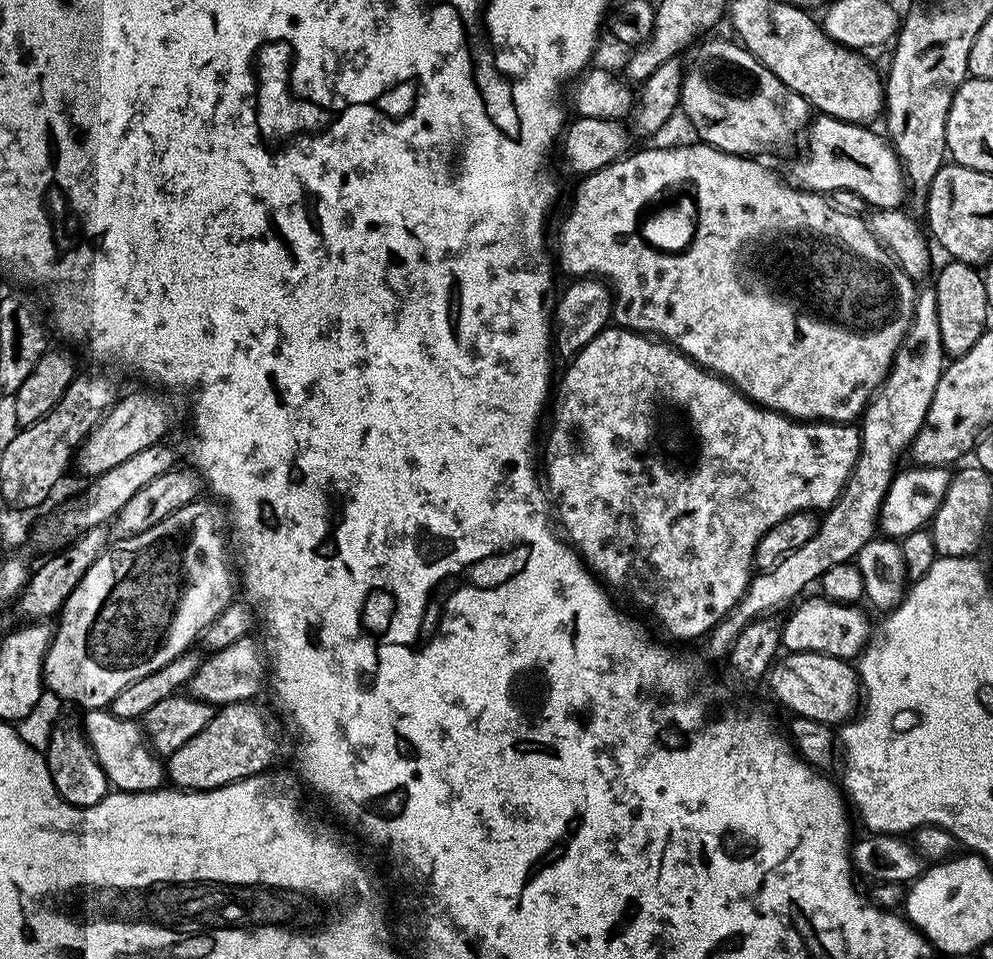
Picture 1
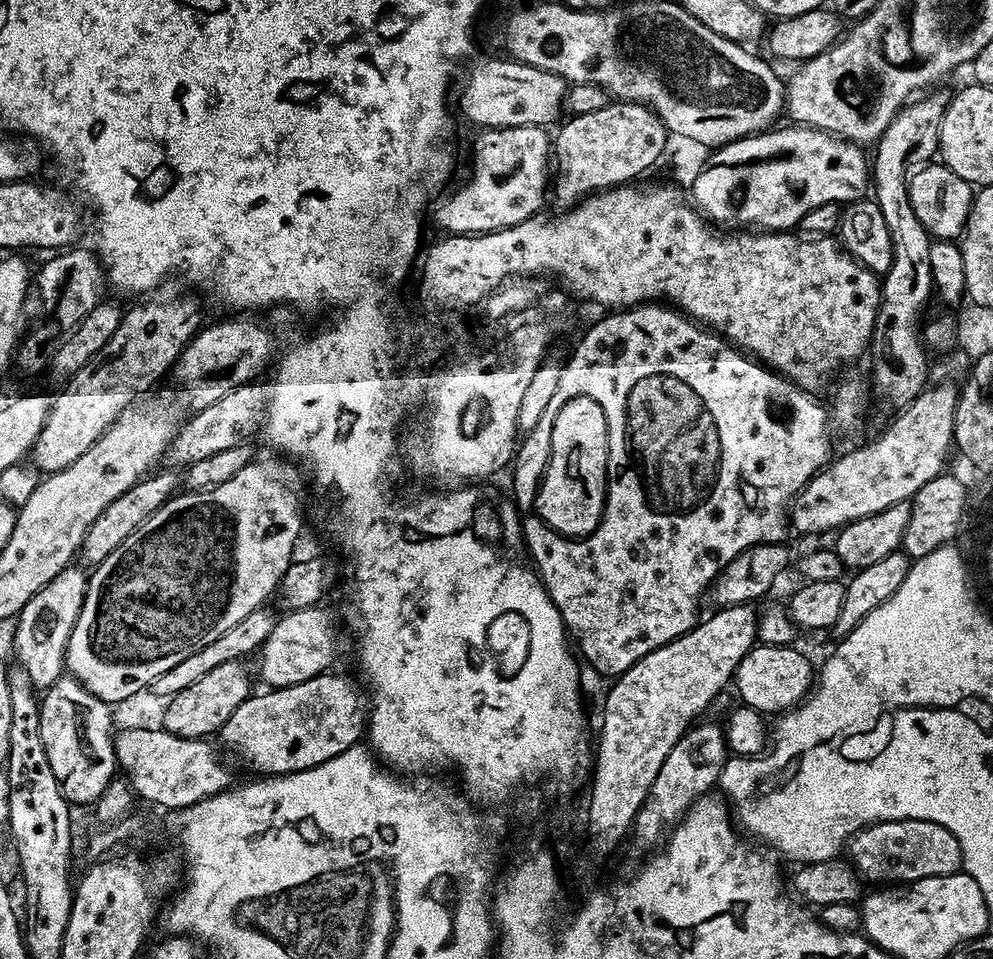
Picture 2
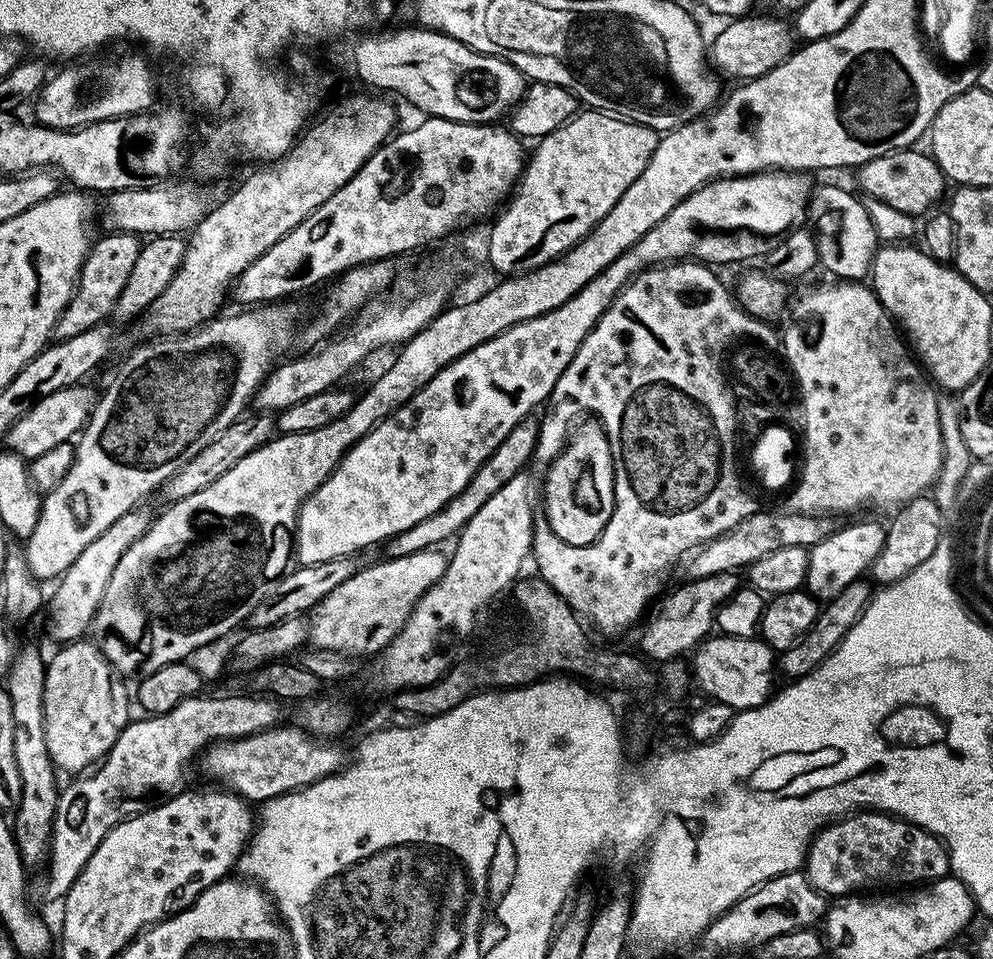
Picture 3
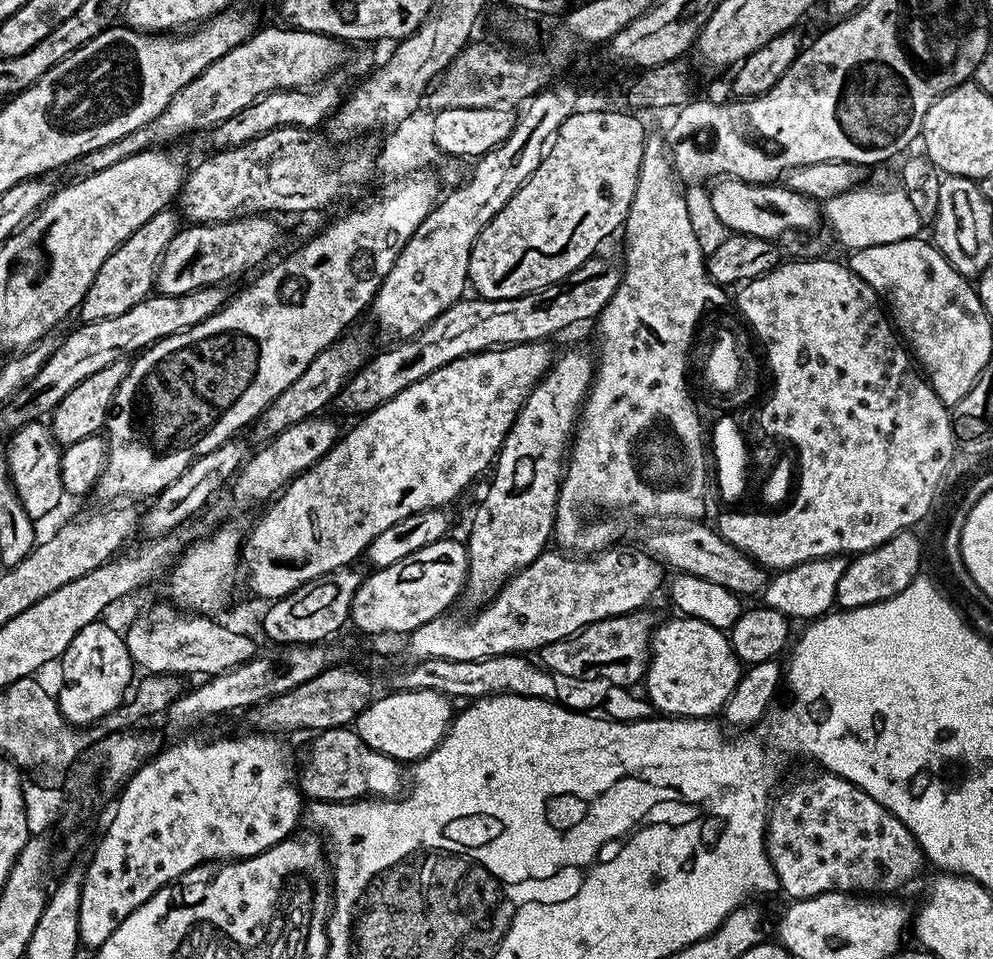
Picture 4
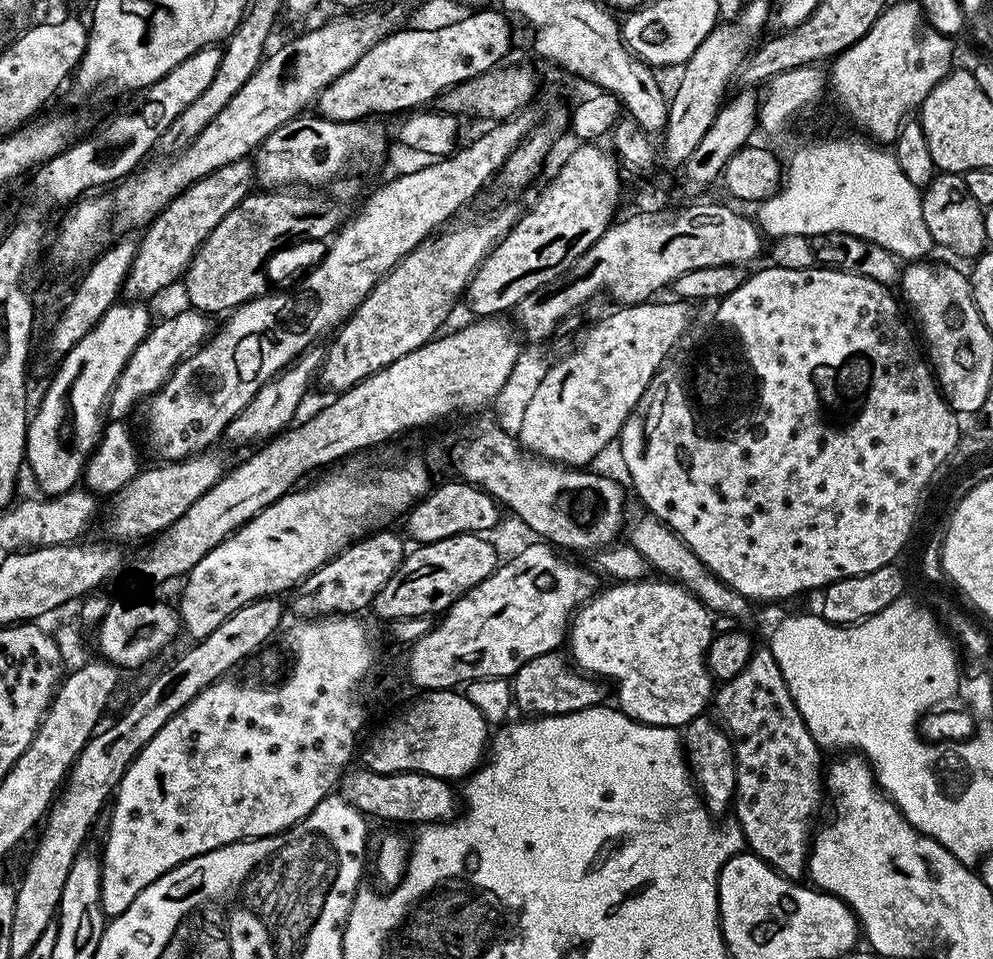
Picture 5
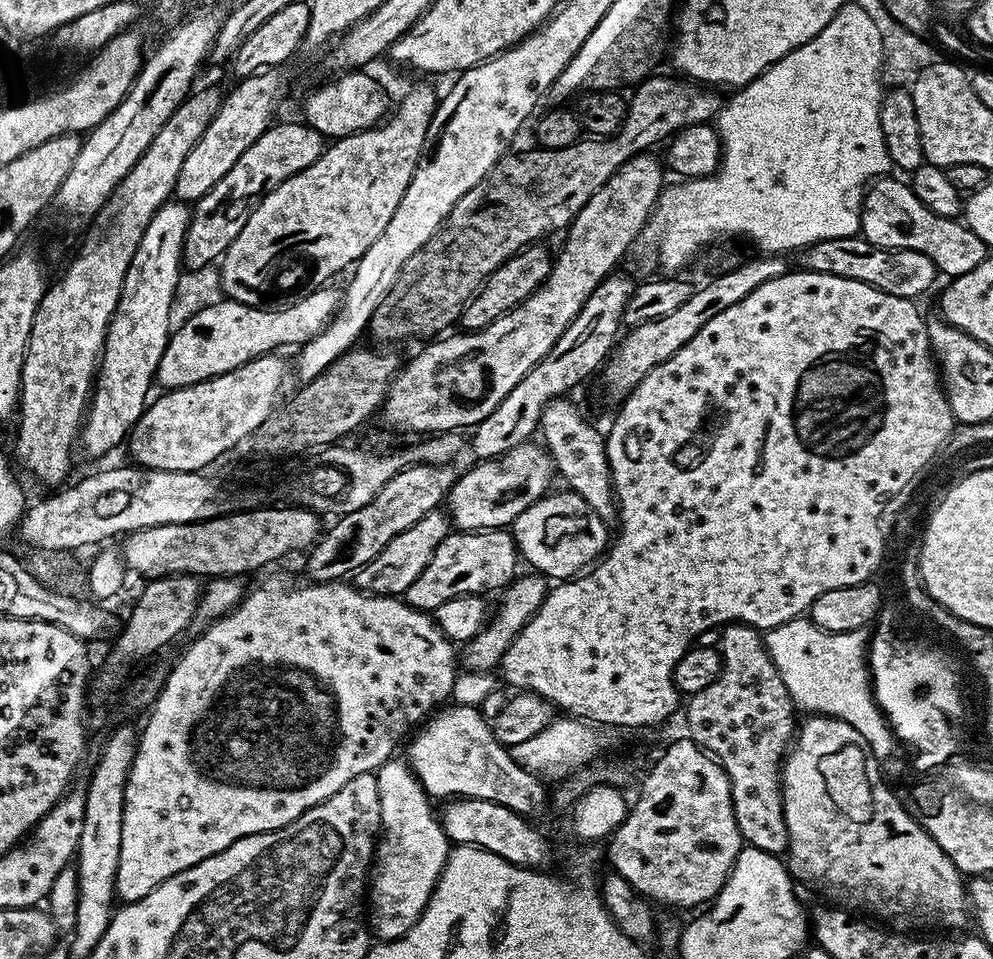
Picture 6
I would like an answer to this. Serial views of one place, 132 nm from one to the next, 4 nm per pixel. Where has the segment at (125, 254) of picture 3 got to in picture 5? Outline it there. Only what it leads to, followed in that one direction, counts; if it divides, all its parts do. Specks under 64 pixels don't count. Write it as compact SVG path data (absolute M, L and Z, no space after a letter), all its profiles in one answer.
M247 159L235 160L202 177L173 198L143 229L133 264L124 279L123 295L129 301L144 302L147 296L156 296L175 280L177 283L183 277L193 252L211 234L214 226L249 195L251 184L254 184L253 165Z

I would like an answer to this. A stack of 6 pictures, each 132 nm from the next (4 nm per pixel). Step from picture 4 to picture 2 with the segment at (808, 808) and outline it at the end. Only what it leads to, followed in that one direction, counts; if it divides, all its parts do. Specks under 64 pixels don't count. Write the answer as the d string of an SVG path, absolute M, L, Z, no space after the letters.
M887 820L867 825L848 841L846 852L856 871L868 882L946 878L958 874L964 866L958 838L954 838L946 826L938 826L938 822L929 820Z

